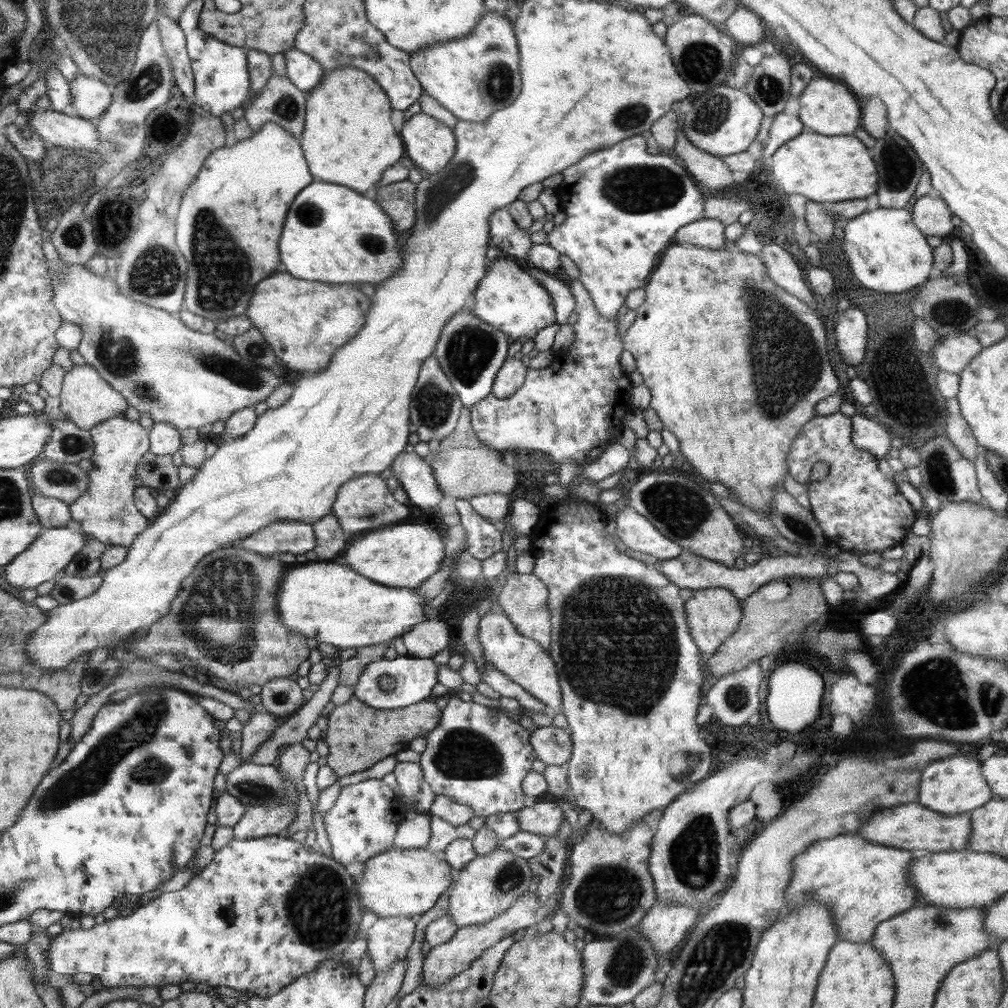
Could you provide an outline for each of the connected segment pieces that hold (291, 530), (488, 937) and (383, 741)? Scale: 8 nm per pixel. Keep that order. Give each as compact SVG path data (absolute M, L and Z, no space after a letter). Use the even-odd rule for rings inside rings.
M276 520L266 530L258 530L250 538L242 540L242 549L252 550L264 556L276 552L304 554L316 546L313 525L296 520Z
M528 889L524 891L506 912L485 924L471 924L464 928L459 928L452 938L445 943L432 947L428 956L425 956L424 970L422 970L423 984L430 986L438 986L445 984L453 976L462 971L468 970L474 960L480 958L480 955L490 946L502 940L505 936L513 935L519 928L533 929L536 924L545 918L550 912L557 909L557 900L551 899L547 902L539 902L537 894L530 892Z
M352 696L348 703L338 705L328 717L324 741L330 747L329 768L338 777L369 770L376 762L409 748L416 737L430 733L440 723L441 711L434 702L422 701L404 709L379 710Z

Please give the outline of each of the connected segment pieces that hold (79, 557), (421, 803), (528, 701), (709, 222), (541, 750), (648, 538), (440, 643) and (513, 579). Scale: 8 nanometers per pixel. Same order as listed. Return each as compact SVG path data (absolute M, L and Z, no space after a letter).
M88 536L82 550L66 565L64 572L75 577L91 577L98 575L101 567L100 557L107 545Z
M398 762L394 776L405 800L420 811L428 811L433 805L435 794L424 780L422 769L416 762Z
M486 664L483 680L501 697L504 696L516 700L523 707L523 710L528 709L536 713L547 713L547 707L538 702L532 694L528 694L526 690L523 690L516 682L513 682L510 677L506 677L506 674L502 674L498 670L492 670L488 664Z
M702 219L682 226L672 243L704 249L723 249L726 244L726 227L716 219Z
M558 726L538 727L531 733L530 744L537 760L546 765L565 767L572 755L572 739Z
M624 507L613 519L616 521L616 536L628 550L646 552L662 561L676 558L683 551L676 541L662 534L634 507Z
M425 620L415 624L402 636L407 655L418 658L432 658L448 649L450 635L446 623L441 620Z
M517 572L507 576L501 594L493 602L506 613L522 636L534 639L545 651L551 647L551 620L548 604L549 590L534 573L520 574Z

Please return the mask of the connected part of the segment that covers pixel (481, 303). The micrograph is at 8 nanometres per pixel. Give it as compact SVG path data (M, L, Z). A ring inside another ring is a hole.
M501 258L489 262L488 272L484 274L482 281L478 283L475 290L474 308L470 309L478 318L493 326L496 330L501 330L510 339L511 342L518 340L520 337L525 336L528 339L534 339L536 333L542 330L545 326L557 327L555 306L550 298L547 290L540 286L536 280L525 272L516 262L512 259Z

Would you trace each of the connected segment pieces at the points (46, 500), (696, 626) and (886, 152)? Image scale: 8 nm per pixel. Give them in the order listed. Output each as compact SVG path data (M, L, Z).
M31 490L31 505L44 528L60 528L70 522L69 505L57 498L50 498Z
M702 588L693 590L693 595L685 602L685 613L690 634L701 654L706 657L714 654L716 649L737 628L743 617L741 601L733 592L725 588Z
M892 130L886 134L884 140L878 140L874 148L870 148L869 153L877 166L878 204L881 208L900 209L909 207L912 204L915 190L924 171L924 166L917 154L912 152L912 146Z

